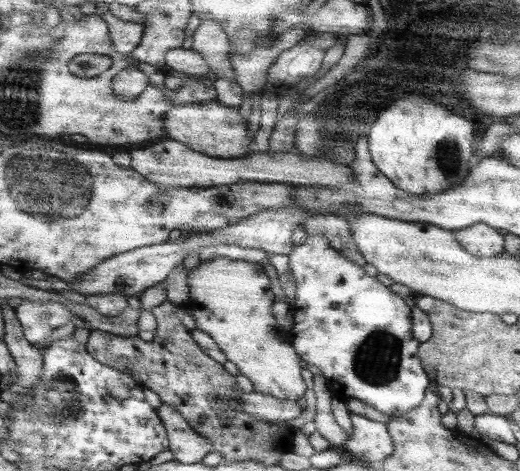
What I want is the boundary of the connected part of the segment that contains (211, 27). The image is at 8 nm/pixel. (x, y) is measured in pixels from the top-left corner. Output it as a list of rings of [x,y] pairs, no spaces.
[[[214,20],[202,22],[202,26],[194,34],[194,50],[200,52],[206,62],[210,64],[210,70],[218,78],[232,78],[234,80],[234,70],[230,66],[230,46],[232,38],[226,34],[224,26]]]

